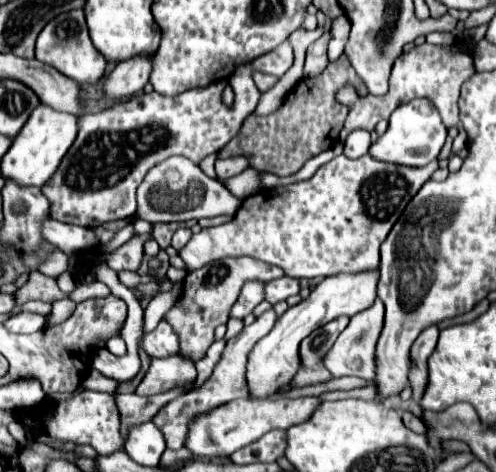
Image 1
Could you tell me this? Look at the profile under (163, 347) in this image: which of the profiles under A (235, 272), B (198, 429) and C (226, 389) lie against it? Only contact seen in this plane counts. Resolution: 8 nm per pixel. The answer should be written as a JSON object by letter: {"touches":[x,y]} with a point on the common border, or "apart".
{"A":{"touches":[175,332]},"B":"apart","C":"apart"}

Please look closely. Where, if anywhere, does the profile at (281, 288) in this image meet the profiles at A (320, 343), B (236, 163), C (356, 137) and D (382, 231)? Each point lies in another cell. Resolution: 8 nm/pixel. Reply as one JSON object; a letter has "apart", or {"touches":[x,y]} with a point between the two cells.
{"A":"apart","B":"apart","C":"apart","D":{"touches":[293,277]}}

